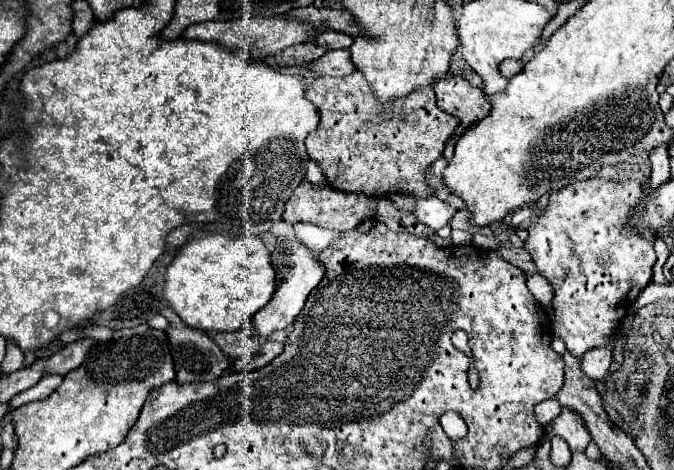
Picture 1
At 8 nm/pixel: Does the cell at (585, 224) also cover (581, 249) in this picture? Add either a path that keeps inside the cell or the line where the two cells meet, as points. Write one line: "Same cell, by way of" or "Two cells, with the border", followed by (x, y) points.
Same cell, by way of (584, 237)

